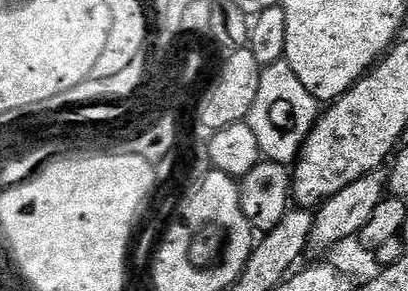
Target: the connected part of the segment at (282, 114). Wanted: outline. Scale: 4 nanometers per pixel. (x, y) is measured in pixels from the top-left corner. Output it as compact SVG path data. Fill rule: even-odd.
M286 61L270 63L259 72L259 88L257 101L253 101L253 109L247 114L246 122L253 129L257 137L262 158L272 163L284 165L294 164L299 158L299 150L307 140L307 135L315 126L315 120L321 114L319 100L297 81L297 73Z

